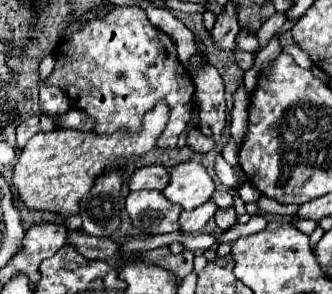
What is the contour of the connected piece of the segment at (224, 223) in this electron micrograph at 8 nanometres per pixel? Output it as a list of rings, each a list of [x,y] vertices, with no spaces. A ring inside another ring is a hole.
[[[220,208],[220,210],[216,212],[214,220],[216,220],[218,228],[228,230],[228,228],[232,228],[232,226],[236,224],[236,212],[234,212],[234,208]]]

